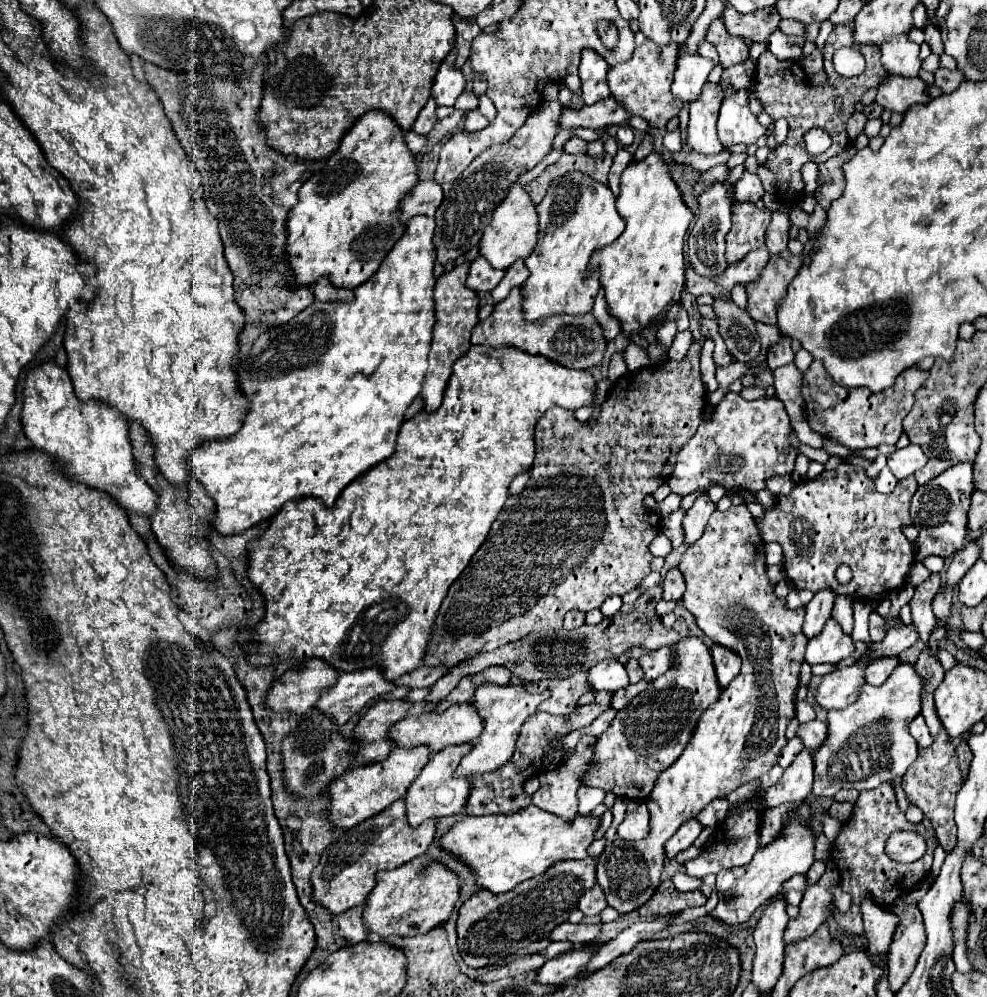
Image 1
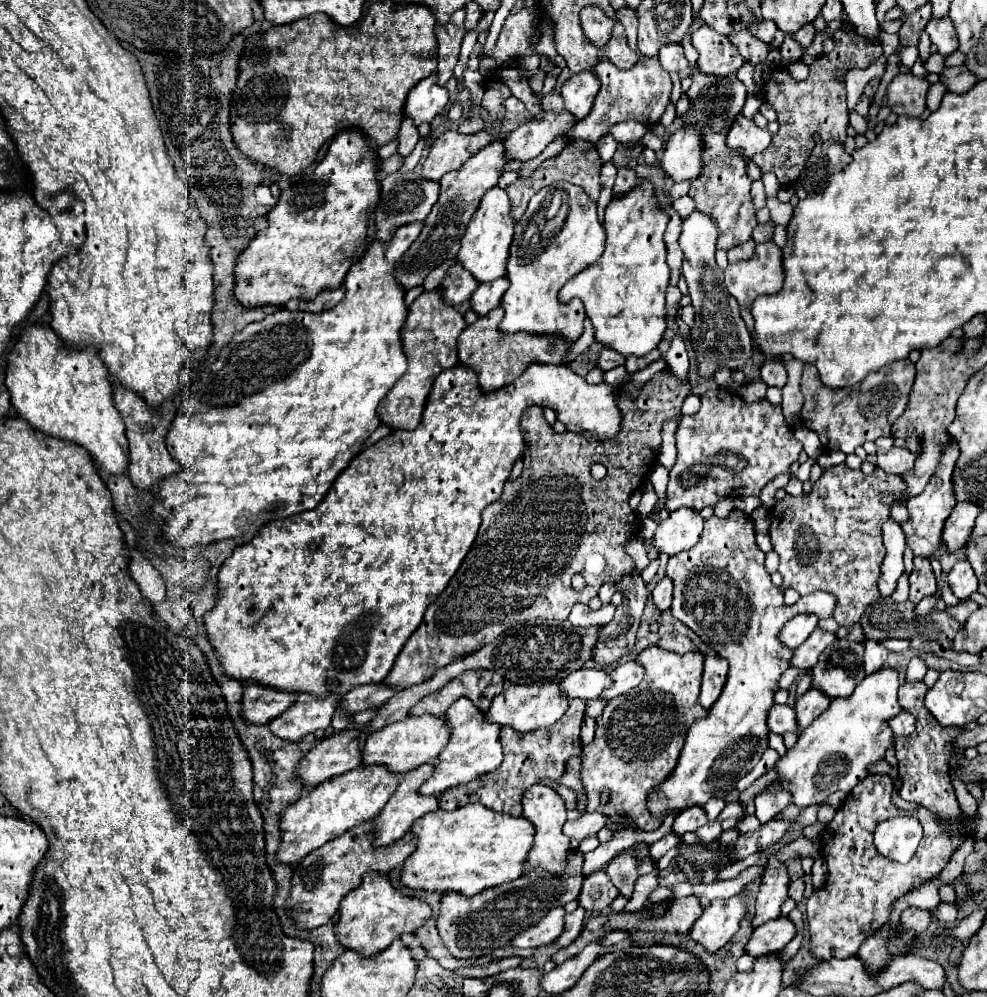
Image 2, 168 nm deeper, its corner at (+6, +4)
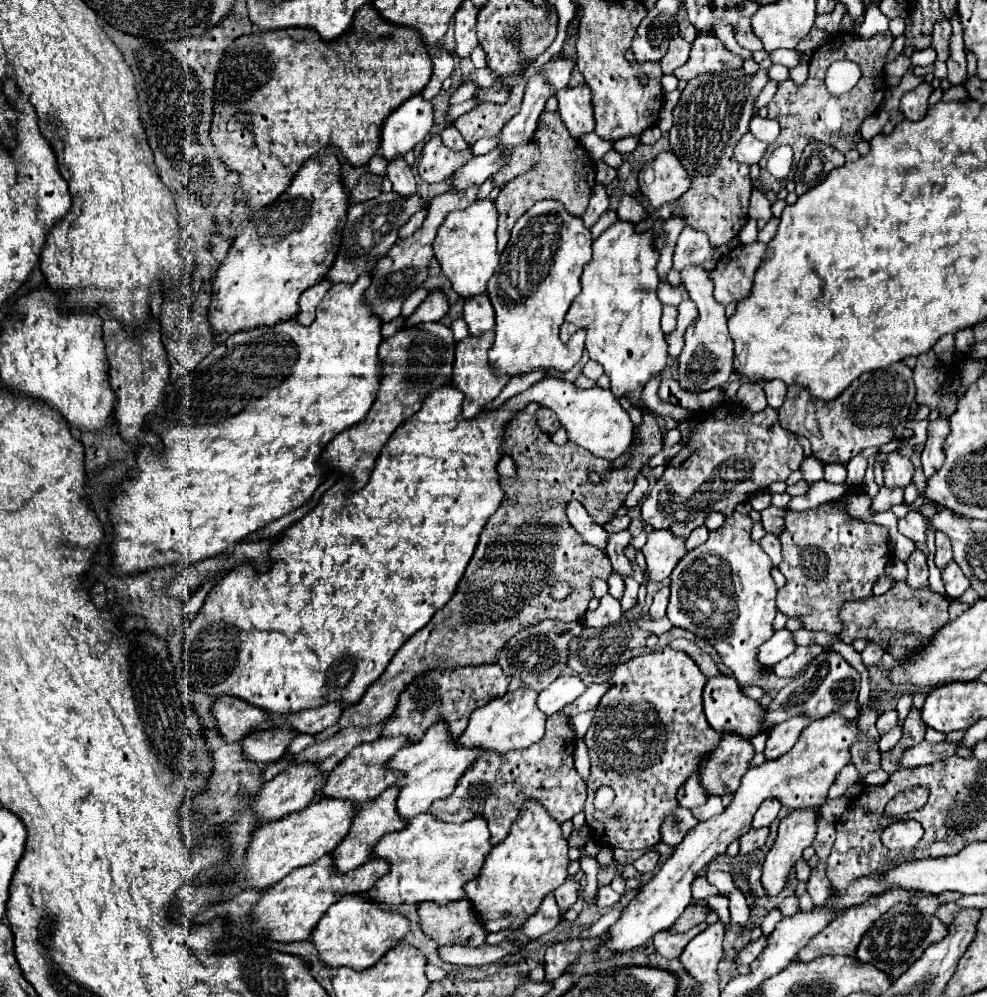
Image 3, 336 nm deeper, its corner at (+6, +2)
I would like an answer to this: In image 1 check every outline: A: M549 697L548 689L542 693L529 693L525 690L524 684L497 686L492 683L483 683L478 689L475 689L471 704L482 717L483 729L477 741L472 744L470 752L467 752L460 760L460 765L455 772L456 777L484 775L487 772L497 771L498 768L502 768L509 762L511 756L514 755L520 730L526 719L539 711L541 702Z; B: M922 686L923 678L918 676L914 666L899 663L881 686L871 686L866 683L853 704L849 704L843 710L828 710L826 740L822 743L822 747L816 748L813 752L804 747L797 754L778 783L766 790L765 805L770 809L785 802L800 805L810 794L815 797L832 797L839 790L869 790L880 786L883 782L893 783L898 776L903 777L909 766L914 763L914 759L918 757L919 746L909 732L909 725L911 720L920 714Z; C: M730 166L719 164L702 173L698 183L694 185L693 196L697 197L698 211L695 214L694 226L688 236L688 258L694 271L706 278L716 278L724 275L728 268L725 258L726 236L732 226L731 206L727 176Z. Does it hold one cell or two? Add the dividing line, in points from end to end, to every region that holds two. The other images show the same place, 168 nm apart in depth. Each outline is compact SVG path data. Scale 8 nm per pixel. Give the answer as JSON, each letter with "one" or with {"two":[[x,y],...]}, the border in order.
{"A":"one","B":{"two":[[812,752],[813,777],[811,793]]},"C":{"two":[[725,184],[723,182],[711,184],[697,197]]}}

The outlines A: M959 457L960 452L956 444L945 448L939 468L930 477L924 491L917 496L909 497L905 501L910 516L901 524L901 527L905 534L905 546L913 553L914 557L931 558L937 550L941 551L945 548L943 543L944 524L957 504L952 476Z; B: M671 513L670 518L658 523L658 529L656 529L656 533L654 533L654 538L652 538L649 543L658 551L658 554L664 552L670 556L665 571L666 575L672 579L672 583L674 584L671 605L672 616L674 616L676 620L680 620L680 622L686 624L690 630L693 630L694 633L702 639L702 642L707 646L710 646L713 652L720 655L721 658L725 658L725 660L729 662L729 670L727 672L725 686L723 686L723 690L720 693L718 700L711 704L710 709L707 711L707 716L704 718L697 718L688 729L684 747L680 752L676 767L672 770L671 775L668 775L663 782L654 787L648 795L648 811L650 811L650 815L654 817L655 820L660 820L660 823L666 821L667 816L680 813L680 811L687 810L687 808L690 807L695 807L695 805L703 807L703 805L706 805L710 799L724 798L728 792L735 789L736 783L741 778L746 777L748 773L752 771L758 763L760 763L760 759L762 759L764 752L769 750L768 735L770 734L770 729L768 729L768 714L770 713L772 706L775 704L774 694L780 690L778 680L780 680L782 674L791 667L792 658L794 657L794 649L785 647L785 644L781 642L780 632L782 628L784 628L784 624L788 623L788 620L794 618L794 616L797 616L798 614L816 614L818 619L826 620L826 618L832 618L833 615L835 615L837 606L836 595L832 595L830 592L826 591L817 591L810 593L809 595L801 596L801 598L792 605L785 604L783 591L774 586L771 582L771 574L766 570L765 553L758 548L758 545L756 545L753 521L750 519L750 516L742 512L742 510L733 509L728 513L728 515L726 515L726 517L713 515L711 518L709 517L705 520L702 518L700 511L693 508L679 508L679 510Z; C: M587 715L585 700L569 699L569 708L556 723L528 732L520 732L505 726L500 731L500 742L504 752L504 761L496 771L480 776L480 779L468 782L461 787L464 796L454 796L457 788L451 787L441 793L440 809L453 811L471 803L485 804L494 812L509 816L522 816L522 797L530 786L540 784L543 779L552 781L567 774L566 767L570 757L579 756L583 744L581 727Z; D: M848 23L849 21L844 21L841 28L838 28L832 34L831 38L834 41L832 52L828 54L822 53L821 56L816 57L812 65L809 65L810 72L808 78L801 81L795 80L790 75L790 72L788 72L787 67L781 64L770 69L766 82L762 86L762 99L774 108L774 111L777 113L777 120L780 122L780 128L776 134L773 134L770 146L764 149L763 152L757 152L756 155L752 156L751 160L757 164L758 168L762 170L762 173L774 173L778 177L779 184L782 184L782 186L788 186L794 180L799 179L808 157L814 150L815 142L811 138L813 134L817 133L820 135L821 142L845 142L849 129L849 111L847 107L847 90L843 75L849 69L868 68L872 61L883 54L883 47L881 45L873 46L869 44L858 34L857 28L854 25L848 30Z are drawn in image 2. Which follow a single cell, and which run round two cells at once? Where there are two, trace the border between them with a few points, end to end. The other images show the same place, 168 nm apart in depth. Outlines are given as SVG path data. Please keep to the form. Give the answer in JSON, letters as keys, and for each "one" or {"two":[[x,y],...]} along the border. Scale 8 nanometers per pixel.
{"A":"one","B":{"two":[[704,520],[699,540],[689,548],[678,551],[670,557]]},"C":"one","D":"one"}

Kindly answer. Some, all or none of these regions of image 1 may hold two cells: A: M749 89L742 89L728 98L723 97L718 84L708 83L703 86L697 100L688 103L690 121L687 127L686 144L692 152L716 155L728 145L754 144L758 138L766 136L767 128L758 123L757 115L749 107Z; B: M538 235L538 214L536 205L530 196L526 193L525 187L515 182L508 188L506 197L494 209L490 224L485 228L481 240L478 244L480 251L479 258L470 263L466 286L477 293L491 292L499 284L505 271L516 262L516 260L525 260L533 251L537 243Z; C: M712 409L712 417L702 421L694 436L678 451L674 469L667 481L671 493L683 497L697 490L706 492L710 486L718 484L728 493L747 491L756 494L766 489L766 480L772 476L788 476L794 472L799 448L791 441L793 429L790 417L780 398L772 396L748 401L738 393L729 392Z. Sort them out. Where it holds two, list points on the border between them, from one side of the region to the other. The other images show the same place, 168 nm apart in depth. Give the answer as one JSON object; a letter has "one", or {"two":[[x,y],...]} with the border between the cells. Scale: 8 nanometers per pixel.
{"A":{"two":[[723,97],[716,121],[716,132],[723,146]]},"B":{"two":[[480,255],[493,267],[504,271]]},"C":"one"}

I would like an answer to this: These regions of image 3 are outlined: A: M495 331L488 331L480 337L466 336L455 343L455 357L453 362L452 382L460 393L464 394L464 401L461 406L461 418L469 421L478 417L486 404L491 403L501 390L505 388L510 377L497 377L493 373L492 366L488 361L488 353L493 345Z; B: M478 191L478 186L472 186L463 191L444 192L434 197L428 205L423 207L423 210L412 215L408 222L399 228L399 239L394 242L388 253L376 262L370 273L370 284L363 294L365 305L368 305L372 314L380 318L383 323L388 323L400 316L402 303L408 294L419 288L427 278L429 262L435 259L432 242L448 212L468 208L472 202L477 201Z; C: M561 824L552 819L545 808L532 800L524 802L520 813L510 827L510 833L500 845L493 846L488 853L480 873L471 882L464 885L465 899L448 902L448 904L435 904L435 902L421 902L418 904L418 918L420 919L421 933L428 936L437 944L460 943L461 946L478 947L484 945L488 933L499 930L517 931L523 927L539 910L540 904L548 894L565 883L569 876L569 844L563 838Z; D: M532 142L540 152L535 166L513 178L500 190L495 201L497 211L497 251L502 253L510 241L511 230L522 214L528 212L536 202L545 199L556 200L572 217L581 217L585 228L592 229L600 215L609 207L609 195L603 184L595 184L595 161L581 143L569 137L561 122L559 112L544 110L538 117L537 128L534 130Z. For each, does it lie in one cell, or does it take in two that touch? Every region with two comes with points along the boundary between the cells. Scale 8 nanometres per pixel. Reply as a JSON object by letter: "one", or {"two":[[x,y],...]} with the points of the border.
{"A":"one","B":{"two":[[427,205],[426,217],[421,225],[413,233],[399,239]]},"C":{"two":[[464,900],[468,903],[472,916],[489,932]]},"D":{"two":[[595,184],[588,200],[581,216]]}}

